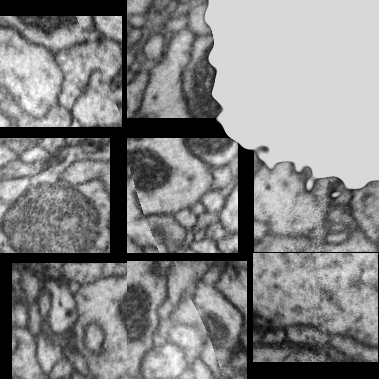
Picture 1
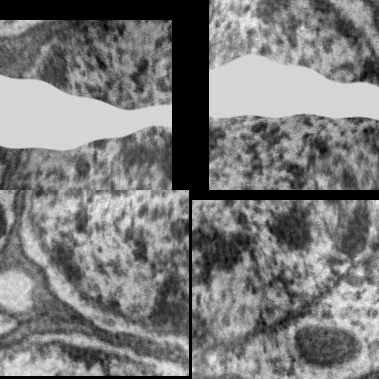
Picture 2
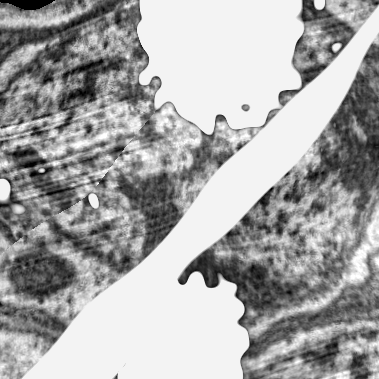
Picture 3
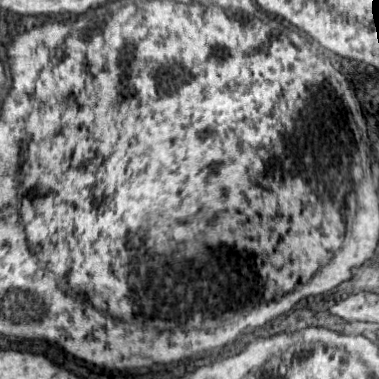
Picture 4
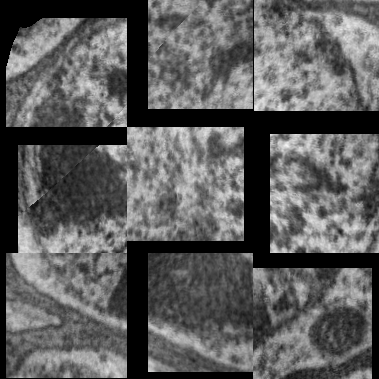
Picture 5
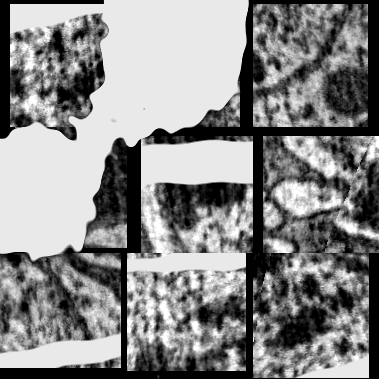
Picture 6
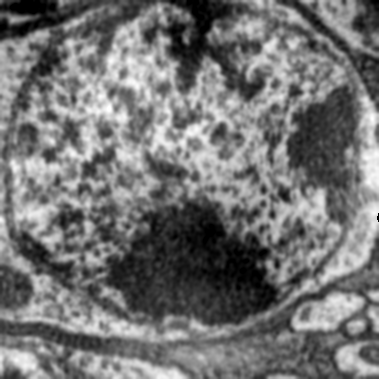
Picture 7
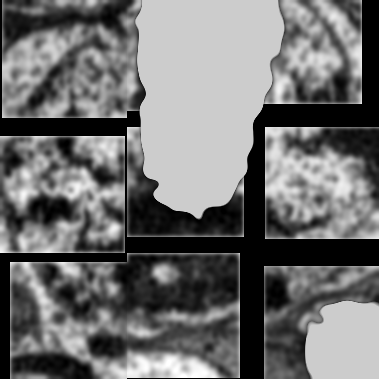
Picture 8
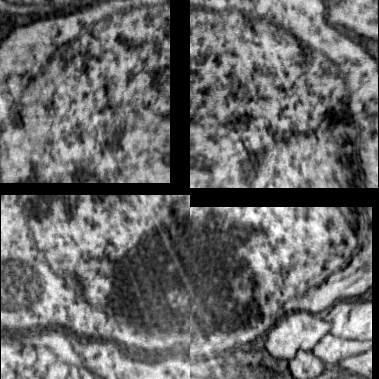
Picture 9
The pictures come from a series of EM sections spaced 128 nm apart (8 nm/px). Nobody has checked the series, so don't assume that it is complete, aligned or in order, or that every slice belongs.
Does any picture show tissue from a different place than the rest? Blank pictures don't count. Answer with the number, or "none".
1

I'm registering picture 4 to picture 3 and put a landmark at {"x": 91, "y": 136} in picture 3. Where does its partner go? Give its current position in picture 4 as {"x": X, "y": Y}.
{"x": 125, "y": 139}

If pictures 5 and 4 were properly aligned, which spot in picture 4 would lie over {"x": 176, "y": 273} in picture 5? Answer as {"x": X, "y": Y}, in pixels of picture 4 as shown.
{"x": 217, "y": 268}

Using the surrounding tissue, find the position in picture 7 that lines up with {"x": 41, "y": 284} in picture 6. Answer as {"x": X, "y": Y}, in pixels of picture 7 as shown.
{"x": 67, "y": 50}

